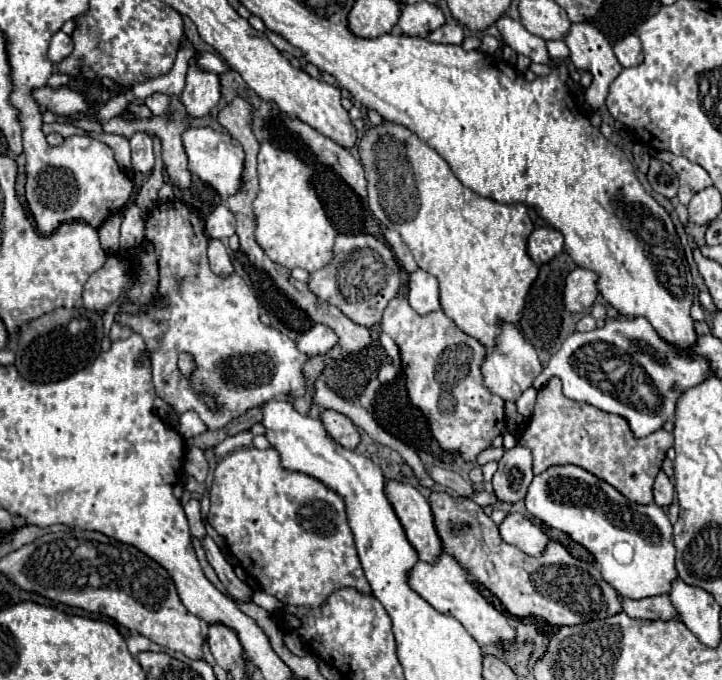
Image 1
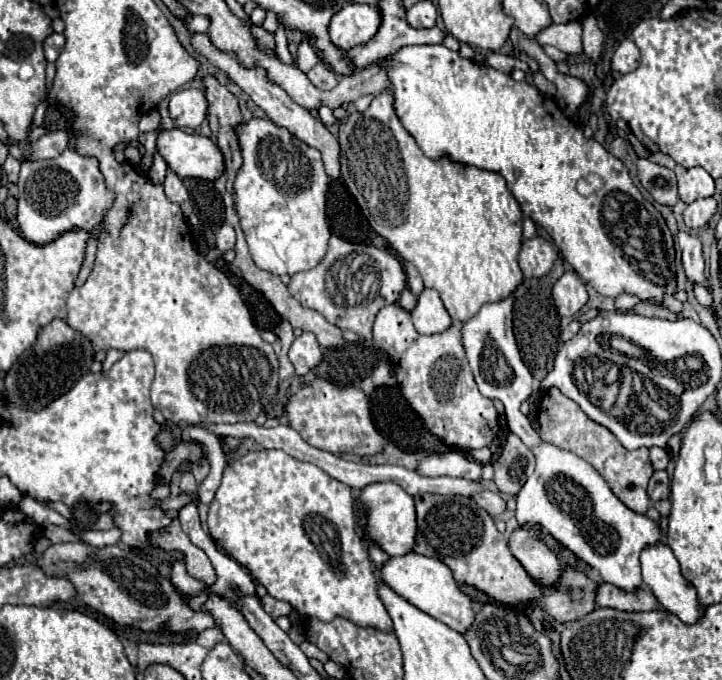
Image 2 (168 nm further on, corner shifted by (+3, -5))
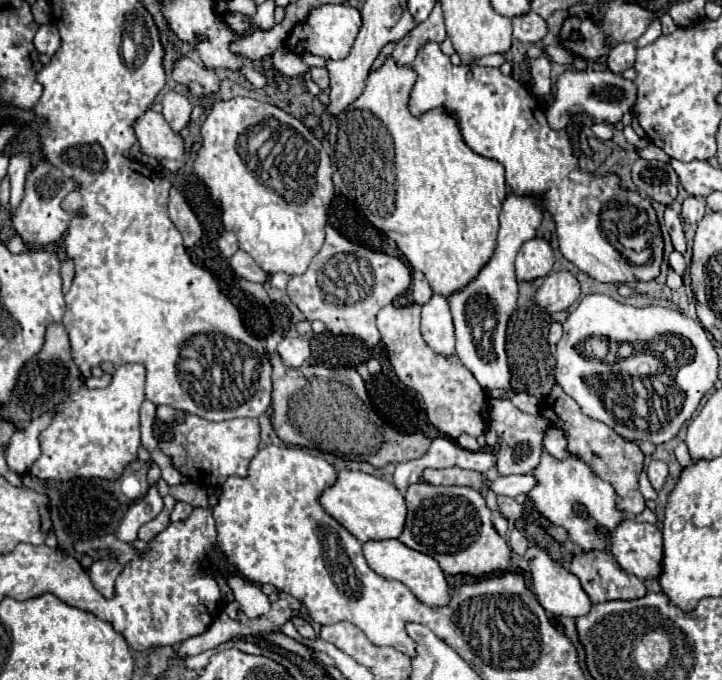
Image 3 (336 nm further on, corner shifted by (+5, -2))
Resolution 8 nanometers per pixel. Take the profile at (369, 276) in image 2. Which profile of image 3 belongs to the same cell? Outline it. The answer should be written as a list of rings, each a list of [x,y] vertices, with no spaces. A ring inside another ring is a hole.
[[[326,226],[326,242],[322,250],[310,262],[306,274],[290,278],[286,292],[306,320],[320,320],[334,334],[356,336],[368,346],[376,346],[380,342],[374,322],[378,310],[392,304],[396,296],[406,294],[410,280],[410,270],[400,258],[352,244],[332,226]]]

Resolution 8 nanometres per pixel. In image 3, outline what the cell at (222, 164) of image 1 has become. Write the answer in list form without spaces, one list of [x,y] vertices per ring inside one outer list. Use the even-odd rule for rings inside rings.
[[[148,110],[136,124],[136,136],[142,152],[156,158],[166,170],[178,172],[188,162],[186,140],[170,128],[162,114]]]

